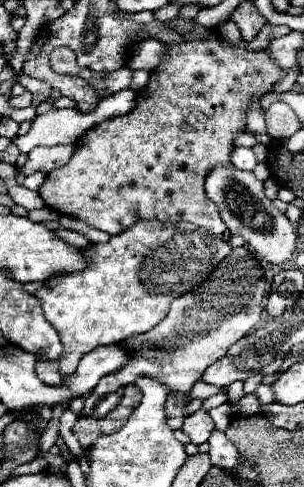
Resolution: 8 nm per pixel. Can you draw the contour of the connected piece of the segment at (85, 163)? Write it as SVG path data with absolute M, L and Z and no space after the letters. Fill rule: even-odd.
M211 36L211 38L207 38L207 40L191 40L191 42L185 40L185 42L179 42L179 44L175 44L175 42L165 44L165 56L163 56L161 64L155 66L155 68L149 72L149 82L147 82L145 90L139 90L139 92L137 92L137 106L135 106L129 114L119 116L119 118L105 120L105 122L101 122L99 126L95 126L95 128L91 128L89 132L85 132L85 136L81 136L81 138L77 140L75 152L73 152L71 160L69 160L65 166L61 166L59 170L49 172L49 176L45 178L43 186L39 188L41 198L45 200L45 204L47 204L49 208L53 208L53 210L57 210L57 212L61 212L61 214L73 216L73 218L77 218L77 220L83 220L83 222L91 224L93 228L103 230L103 232L107 232L107 234L111 234L111 236L123 232L125 228L129 228L129 226L135 224L137 220L159 220L159 222L173 222L173 224L175 224L175 222L193 222L193 224L197 224L197 226L207 228L209 232L213 232L213 234L219 236L221 240L229 240L231 234L229 234L225 222L221 220L217 206L211 204L211 200L207 198L203 184L205 184L207 174L209 174L213 168L217 168L217 166L231 166L231 158L229 158L229 156L231 156L231 150L235 148L233 142L235 142L235 136L237 136L237 134L241 134L241 132L247 130L245 122L247 122L247 110L251 108L251 100L253 100L253 98L259 98L259 100L261 100L267 92L271 92L271 88L281 80L281 74L283 74L283 70L269 58L269 48L251 52L251 50L249 50L249 42L241 42L241 44L237 44L237 46L231 46L227 40L217 38L217 36Z

